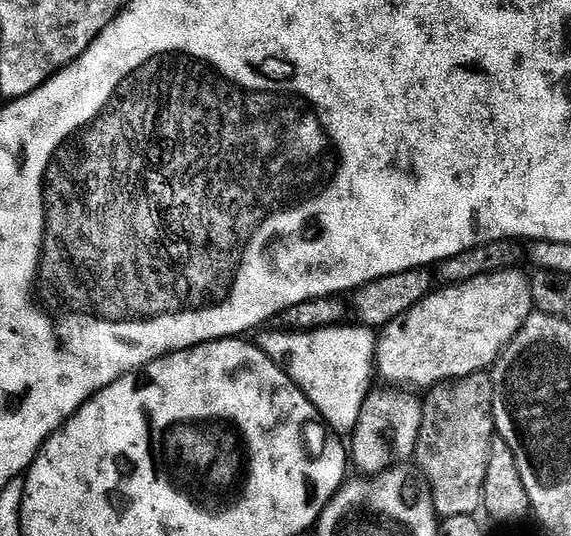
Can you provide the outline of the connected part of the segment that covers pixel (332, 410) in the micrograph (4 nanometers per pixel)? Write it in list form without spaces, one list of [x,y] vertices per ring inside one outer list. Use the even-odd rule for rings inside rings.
[[[352,324],[333,325],[330,329],[309,329],[306,333],[273,333],[263,341],[265,352],[283,366],[291,380],[305,392],[326,425],[338,435],[352,434],[359,423],[366,398],[370,396],[369,384],[372,383],[373,377],[375,378],[378,334],[372,328]]]

